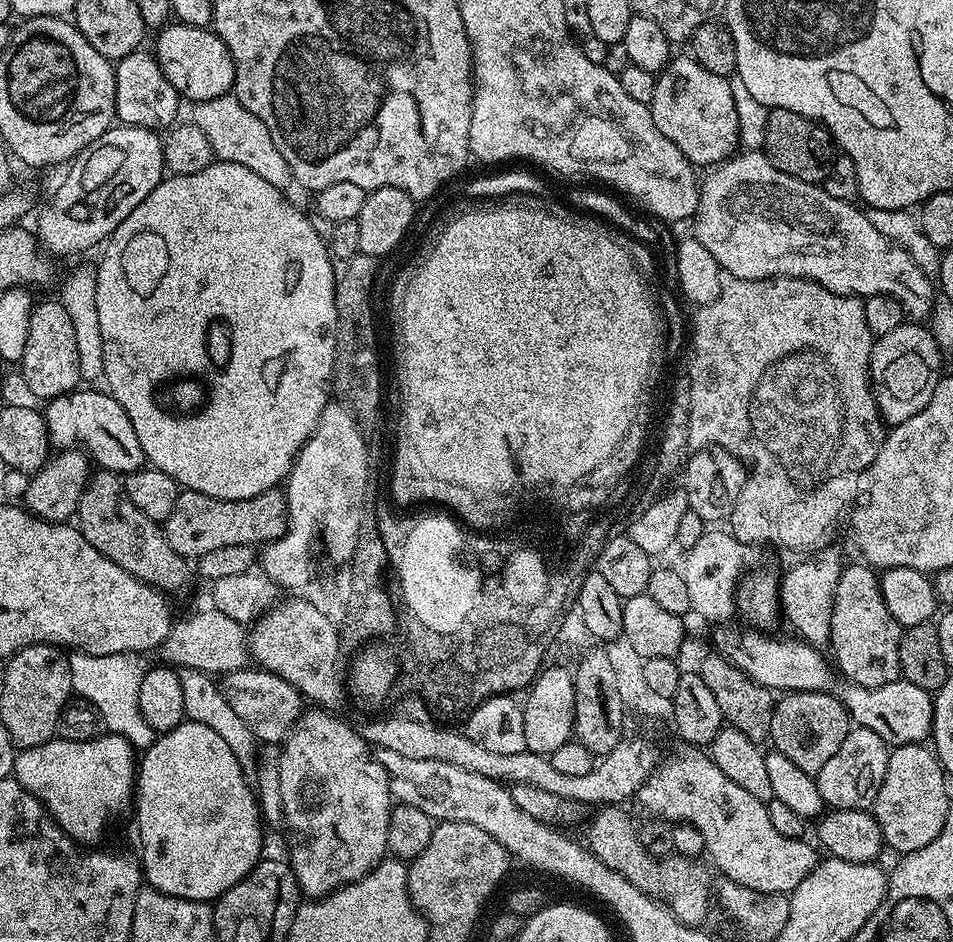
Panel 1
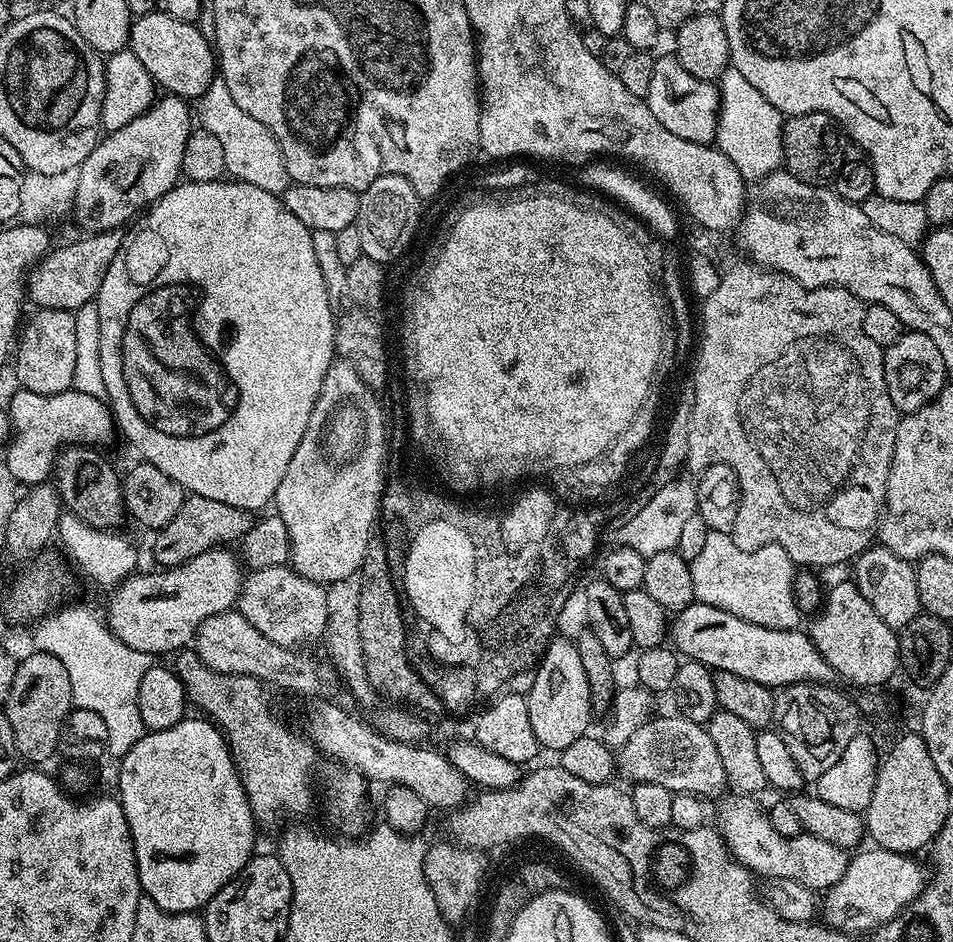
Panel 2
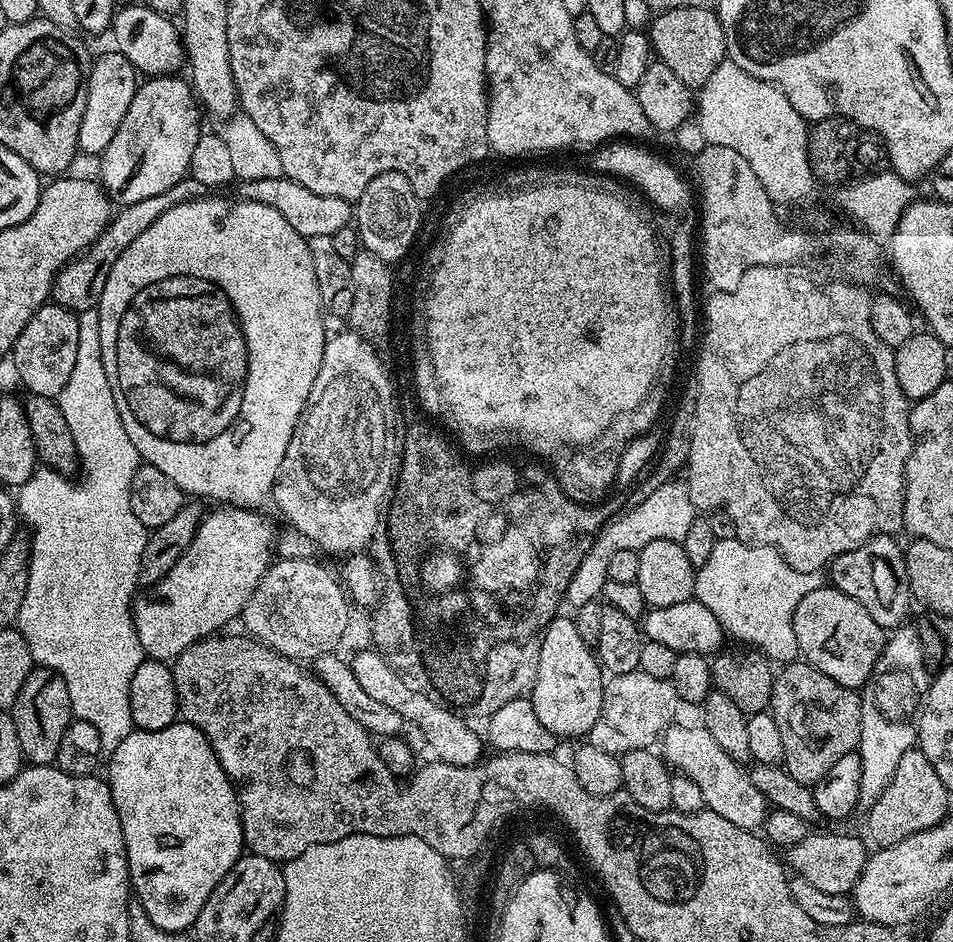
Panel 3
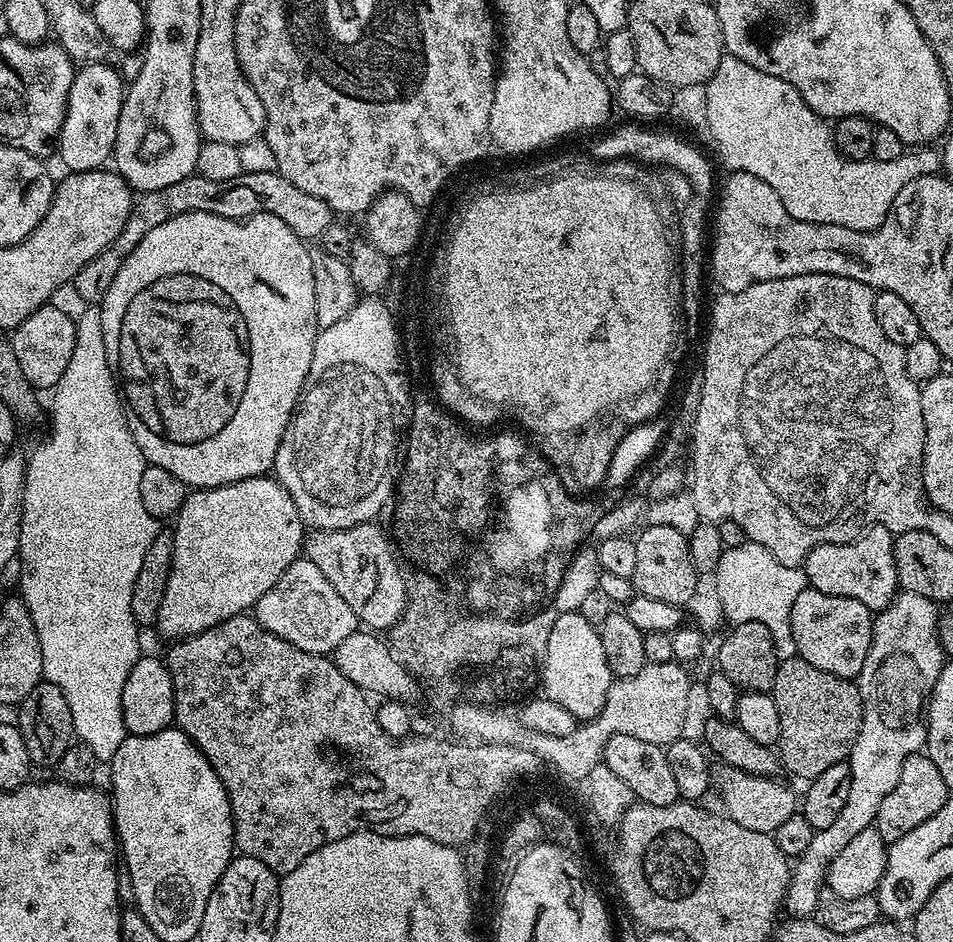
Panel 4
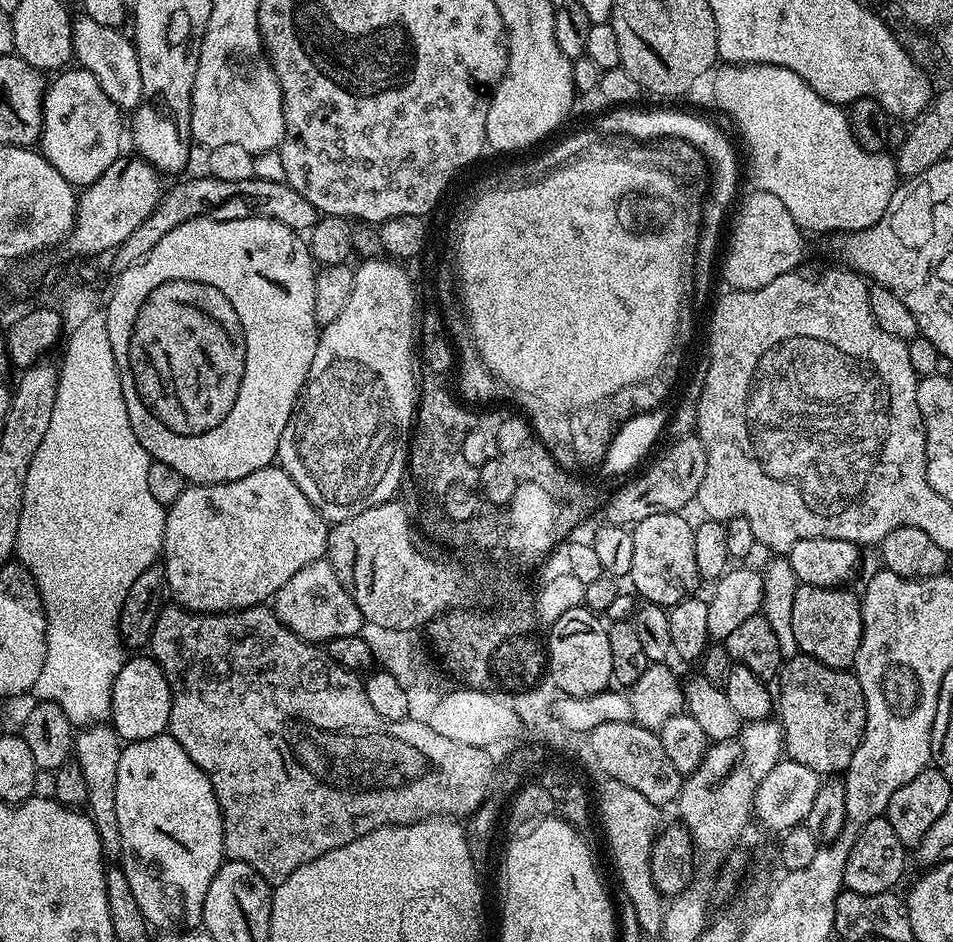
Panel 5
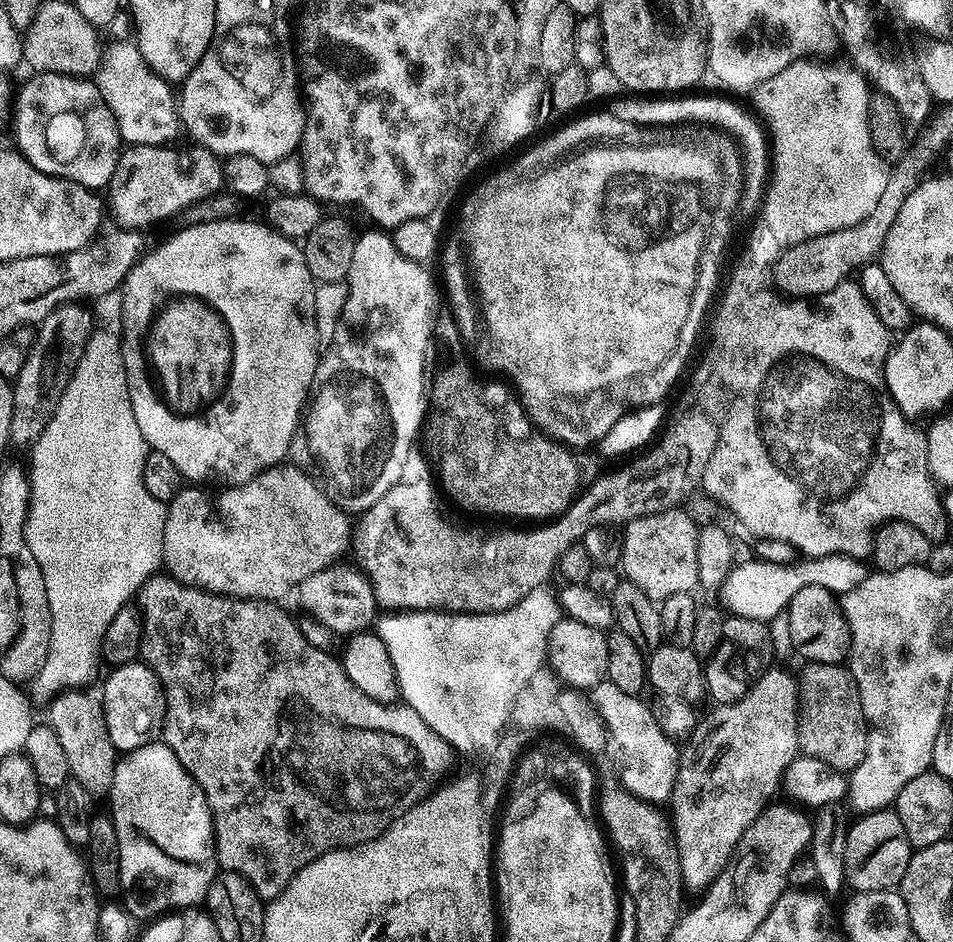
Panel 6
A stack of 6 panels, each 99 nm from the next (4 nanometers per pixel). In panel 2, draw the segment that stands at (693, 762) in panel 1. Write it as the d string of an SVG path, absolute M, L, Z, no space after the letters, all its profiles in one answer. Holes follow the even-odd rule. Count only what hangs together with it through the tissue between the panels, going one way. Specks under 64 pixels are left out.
M725 795L719 801L719 803L721 802L720 809L714 812L714 816L715 819L716 816L720 819L718 831L720 837L726 842L726 846L732 851L732 857L742 866L746 866L749 872L760 878L768 876L767 879L769 881L793 880L794 882L802 882L802 886L813 890L827 890L832 888L838 882L838 878L842 878L842 874L846 874L846 866L850 859L849 849L833 846L831 842L822 842L822 838L814 838L807 834L801 834L799 836L783 836L782 834L778 834L778 830L774 830L774 826L770 826L770 818L768 817L767 811L763 807L760 809L752 801L755 799L751 795L730 795L732 796Z

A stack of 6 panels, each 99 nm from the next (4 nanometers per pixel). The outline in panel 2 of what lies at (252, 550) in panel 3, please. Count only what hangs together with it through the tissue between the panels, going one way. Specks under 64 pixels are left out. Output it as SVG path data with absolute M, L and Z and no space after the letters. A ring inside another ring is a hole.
M221 546L211 548L198 558L176 568L137 571L111 589L106 619L108 629L130 650L160 658L163 652L175 654L193 643L197 630L206 618L222 614L239 601L242 583L241 561L235 551Z

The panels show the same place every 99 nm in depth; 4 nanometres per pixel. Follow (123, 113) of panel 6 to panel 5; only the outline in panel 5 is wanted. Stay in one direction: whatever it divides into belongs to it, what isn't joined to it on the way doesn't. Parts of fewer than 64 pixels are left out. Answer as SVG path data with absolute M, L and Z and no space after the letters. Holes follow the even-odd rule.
M77 15L72 21L72 55L79 67L98 78L110 102L114 102L121 110L135 110L144 98L142 74L135 43L129 37L127 40L122 33L120 28L101 26L94 22L94 18Z

